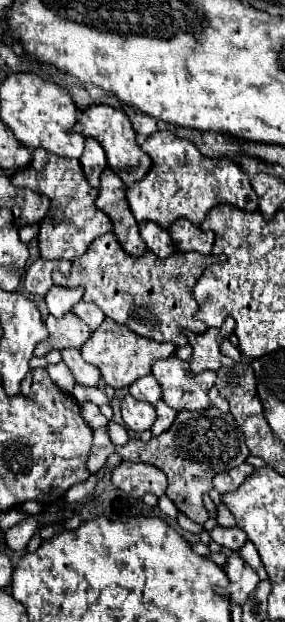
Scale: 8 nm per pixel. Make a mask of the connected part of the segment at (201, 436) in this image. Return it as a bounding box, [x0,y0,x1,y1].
[103,406,249,524]

